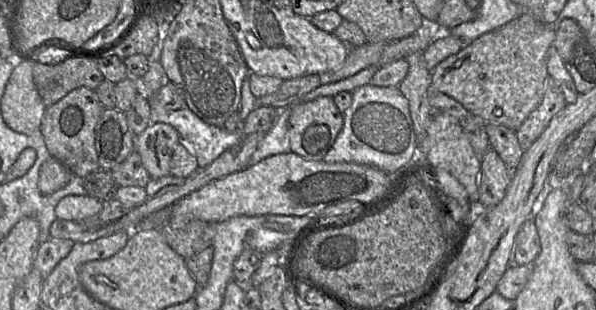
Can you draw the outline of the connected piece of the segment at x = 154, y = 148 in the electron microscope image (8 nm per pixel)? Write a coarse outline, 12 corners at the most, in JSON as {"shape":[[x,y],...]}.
{"shape":[[151,123],[134,137],[151,179],[170,175],[177,130]]}

